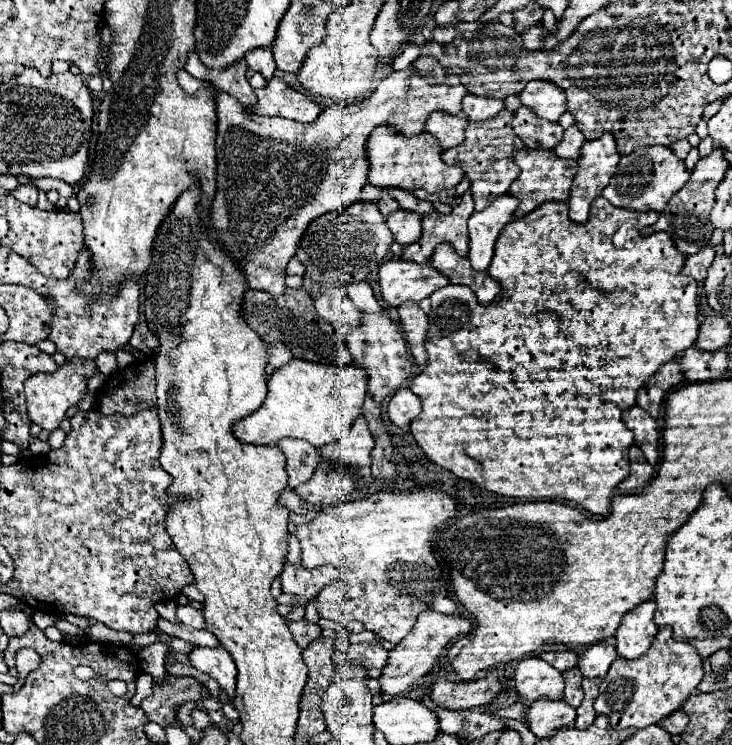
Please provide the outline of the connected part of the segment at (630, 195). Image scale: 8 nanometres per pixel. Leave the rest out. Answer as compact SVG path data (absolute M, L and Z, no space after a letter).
M654 145L646 149L636 149L630 155L624 155L618 163L616 173L612 175L608 187L604 189L602 197L606 197L616 207L636 209L636 211L658 211L662 213L668 205L670 197L676 195L684 183L690 179L690 173L682 159L676 157L676 153L670 147Z

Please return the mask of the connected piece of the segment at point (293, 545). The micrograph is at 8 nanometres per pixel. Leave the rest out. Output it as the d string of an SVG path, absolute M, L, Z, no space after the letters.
M294 531L288 537L288 555L286 555L286 559L290 563L300 563L300 541L298 541Z

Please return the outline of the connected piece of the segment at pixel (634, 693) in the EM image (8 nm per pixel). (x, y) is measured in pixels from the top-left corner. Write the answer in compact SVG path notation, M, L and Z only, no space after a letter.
M660 627L650 649L638 659L618 657L602 679L600 697L594 703L596 713L608 715L614 729L644 729L674 713L702 681L702 659L694 645L674 641L670 627Z

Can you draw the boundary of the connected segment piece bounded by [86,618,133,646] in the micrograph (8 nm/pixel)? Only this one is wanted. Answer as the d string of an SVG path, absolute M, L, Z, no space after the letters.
M88 619L90 621L90 625L86 628L88 641L125 646L133 639L133 635L130 633L114 631L95 619Z

